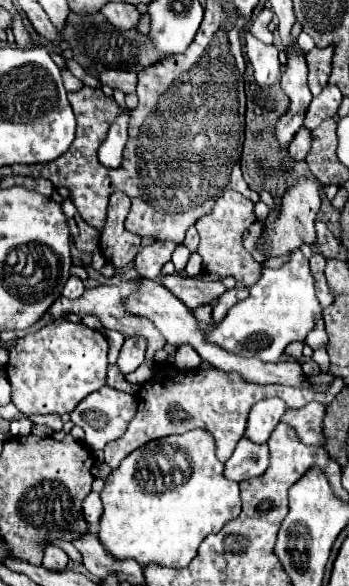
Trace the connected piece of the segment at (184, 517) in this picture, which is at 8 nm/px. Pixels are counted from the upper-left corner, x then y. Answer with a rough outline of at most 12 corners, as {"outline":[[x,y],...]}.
{"outline":[[209,431],[155,439],[105,479],[115,559],[185,567],[241,513]]}

